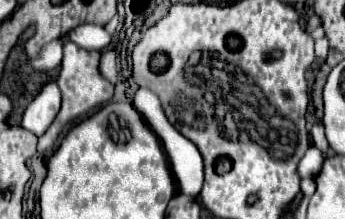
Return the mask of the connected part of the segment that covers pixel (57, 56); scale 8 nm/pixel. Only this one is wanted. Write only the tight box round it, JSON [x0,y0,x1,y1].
[30,40,62,70]

